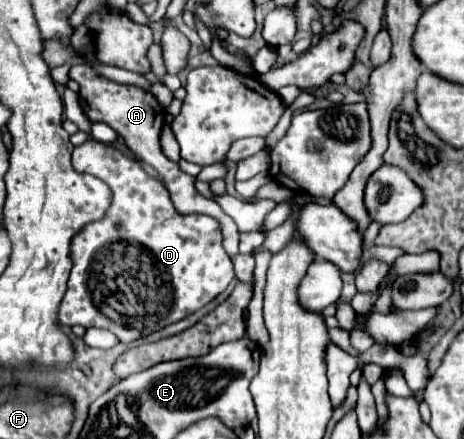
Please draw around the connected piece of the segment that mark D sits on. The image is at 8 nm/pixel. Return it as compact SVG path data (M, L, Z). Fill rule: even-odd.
M88 140L82 146L74 148L72 166L78 172L86 172L104 180L110 186L114 200L104 220L88 224L80 234L72 238L70 248L74 268L70 272L68 290L64 294L64 300L60 302L58 312L58 320L62 326L80 324L84 328L90 326L106 328L114 332L120 342L128 344L190 316L192 312L214 300L222 290L226 290L226 286L234 278L234 268L230 256L222 246L222 230L216 218L206 214L180 216L174 210L168 190L160 182L150 178L144 172L142 164L138 164L136 160L132 160L114 146Z

